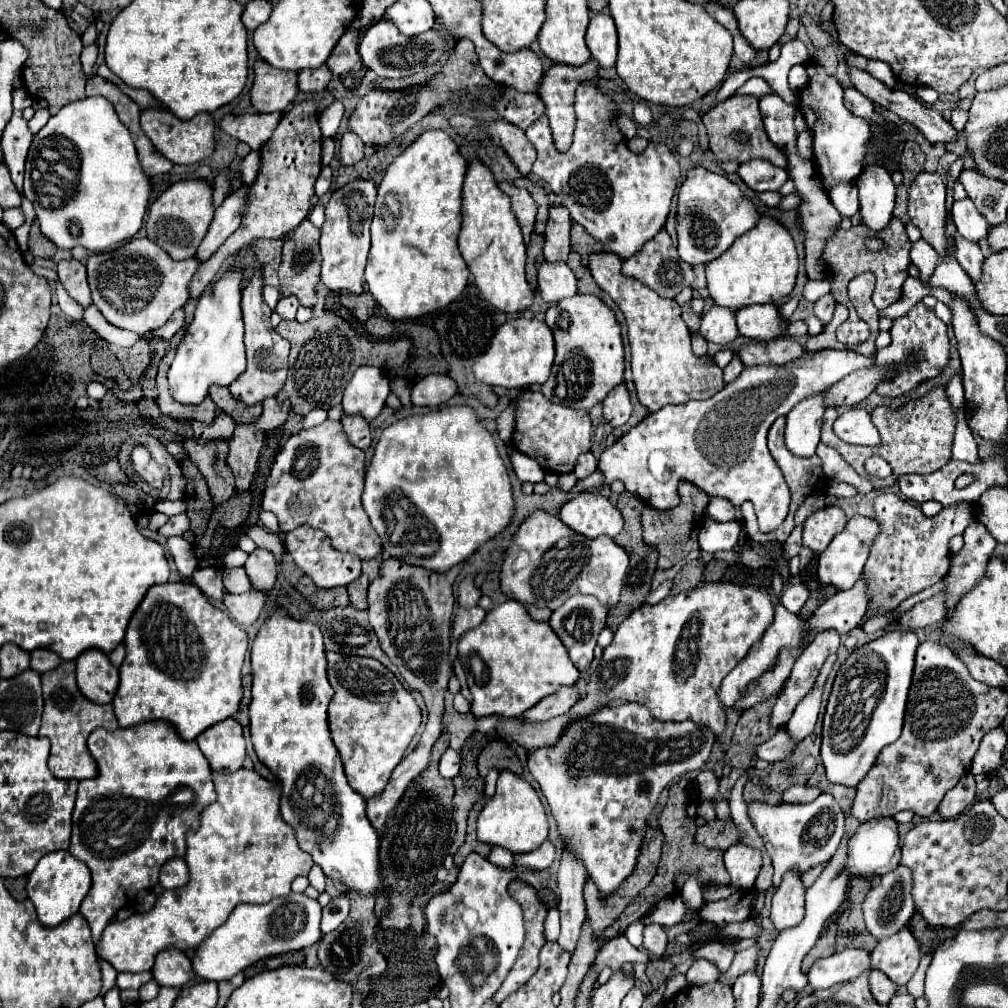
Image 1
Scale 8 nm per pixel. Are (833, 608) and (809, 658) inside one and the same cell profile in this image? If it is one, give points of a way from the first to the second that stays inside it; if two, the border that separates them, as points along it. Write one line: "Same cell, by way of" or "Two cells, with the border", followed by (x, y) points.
Two cells, with the border (809, 639), (813, 639), (815, 637), (815, 634), (818, 634), (823, 630), (830, 629), (840, 632), (840, 635), (844, 637)

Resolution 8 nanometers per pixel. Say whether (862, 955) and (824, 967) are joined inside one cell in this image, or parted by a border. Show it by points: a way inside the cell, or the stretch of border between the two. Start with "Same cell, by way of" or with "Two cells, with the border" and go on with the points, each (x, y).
Same cell, by way of (843, 957)

